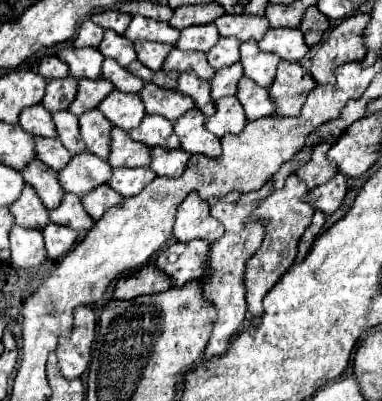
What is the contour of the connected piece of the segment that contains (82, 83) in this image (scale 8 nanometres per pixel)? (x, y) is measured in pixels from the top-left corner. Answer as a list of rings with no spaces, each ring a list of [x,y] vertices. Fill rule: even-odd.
[[[106,78],[78,80],[78,94],[70,106],[70,112],[80,116],[88,110],[94,110],[112,90],[114,90],[114,84],[108,82]]]

